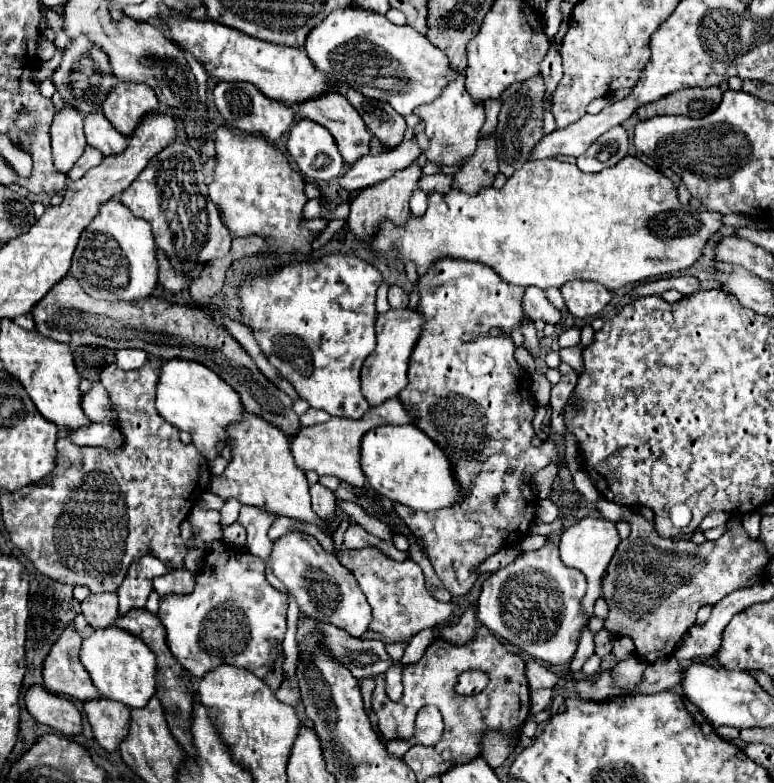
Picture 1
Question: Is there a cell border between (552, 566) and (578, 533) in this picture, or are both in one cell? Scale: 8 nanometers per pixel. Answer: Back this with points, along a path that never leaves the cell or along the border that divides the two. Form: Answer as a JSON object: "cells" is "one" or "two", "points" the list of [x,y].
{"cells":"two","points":[[557,542],[563,564],[569,566],[569,568],[579,570],[579,572],[586,576],[588,588],[586,596],[582,599],[582,611],[589,618]]}

